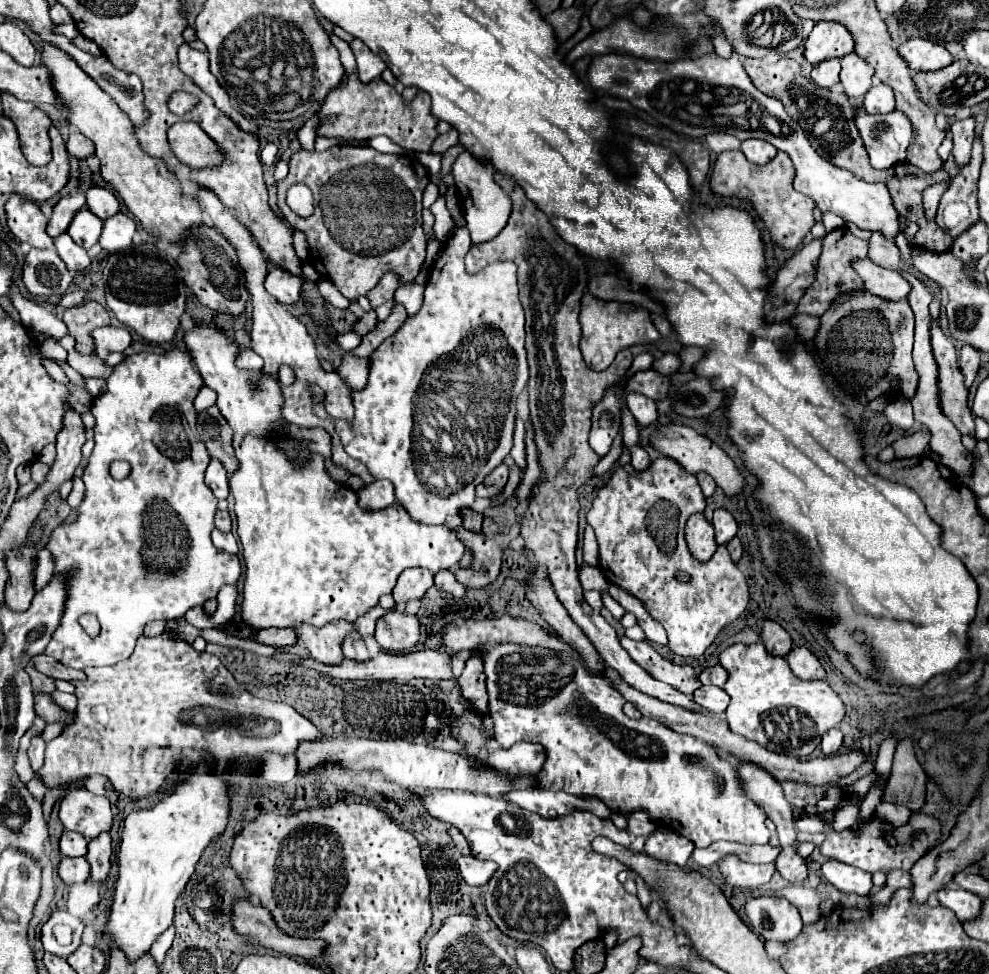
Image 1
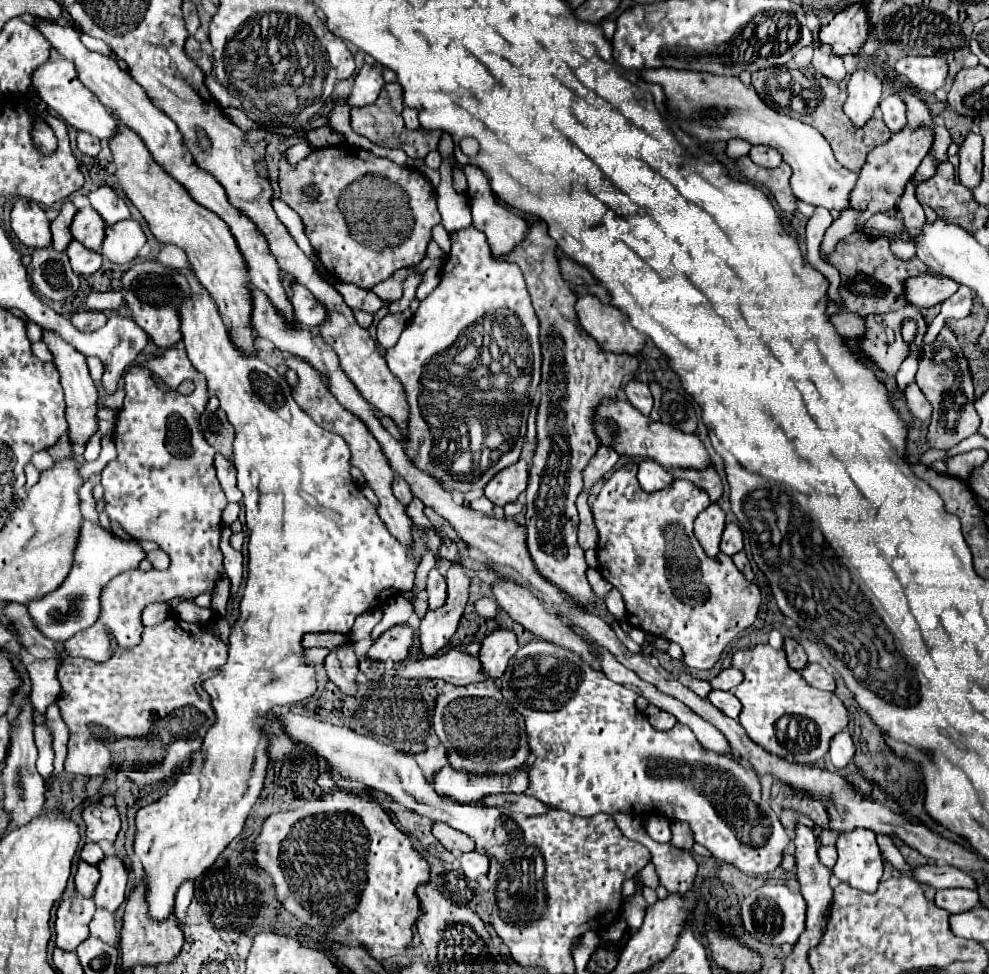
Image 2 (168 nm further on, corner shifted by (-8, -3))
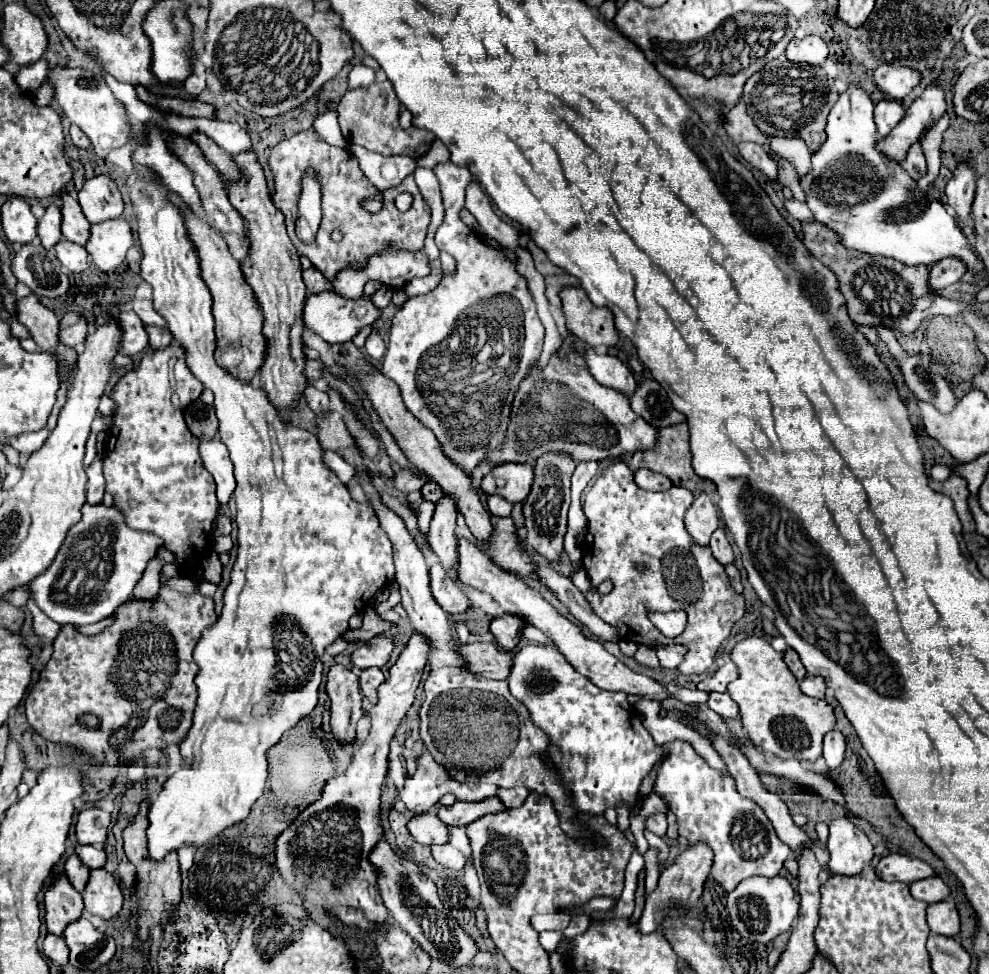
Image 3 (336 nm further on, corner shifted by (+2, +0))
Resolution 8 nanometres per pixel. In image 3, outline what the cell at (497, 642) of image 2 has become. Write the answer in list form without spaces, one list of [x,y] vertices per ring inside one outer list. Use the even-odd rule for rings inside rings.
[[[500,616],[494,618],[490,624],[490,632],[494,636],[494,642],[498,648],[512,652],[520,640],[520,628],[522,628],[522,620],[518,616]]]

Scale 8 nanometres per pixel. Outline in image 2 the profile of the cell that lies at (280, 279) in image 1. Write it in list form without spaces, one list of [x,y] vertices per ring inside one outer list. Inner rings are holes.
[[[300,283],[292,285],[290,303],[294,307],[296,319],[306,327],[320,327],[328,319],[326,307],[322,307],[322,303],[318,299],[314,299],[314,295]]]

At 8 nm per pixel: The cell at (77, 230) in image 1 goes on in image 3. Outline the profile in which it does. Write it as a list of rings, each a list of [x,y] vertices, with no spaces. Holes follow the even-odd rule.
[[[62,194],[62,234],[66,240],[76,244],[86,244],[90,238],[90,224],[78,204],[70,194]]]

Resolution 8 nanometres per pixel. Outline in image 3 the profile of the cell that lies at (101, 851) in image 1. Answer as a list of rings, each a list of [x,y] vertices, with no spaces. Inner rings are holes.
[[[106,868],[90,870],[90,880],[82,896],[84,896],[86,910],[106,920],[120,912],[122,900],[124,900],[118,880]]]

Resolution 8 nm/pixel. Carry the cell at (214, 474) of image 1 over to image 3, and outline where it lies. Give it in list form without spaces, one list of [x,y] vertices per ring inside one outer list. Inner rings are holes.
[[[218,438],[214,440],[202,440],[200,442],[200,456],[204,460],[206,470],[214,476],[216,482],[216,496],[218,502],[224,506],[228,504],[232,492],[234,492],[234,464],[228,456],[228,450],[224,450],[224,444],[220,444]]]

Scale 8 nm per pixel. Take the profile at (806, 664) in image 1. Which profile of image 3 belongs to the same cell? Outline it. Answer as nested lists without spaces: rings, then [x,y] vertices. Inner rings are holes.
[[[808,674],[808,676],[800,682],[800,690],[802,690],[804,694],[808,694],[808,696],[824,698],[824,690],[826,690],[824,678],[820,678],[820,676],[810,676],[810,674]]]

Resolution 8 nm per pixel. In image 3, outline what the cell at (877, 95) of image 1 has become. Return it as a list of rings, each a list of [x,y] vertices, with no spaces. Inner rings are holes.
[[[880,100],[874,108],[874,122],[882,136],[886,136],[902,118],[904,118],[904,108],[898,100]]]

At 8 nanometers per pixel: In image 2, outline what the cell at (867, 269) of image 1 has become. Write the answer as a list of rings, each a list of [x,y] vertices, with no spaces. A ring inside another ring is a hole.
[[[930,273],[908,279],[904,285],[906,285],[906,299],[916,307],[934,307],[938,303],[944,303],[960,287],[952,279]]]

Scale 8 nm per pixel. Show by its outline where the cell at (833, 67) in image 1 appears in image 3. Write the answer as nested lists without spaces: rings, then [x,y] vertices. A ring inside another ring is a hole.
[[[806,36],[804,40],[792,40],[786,48],[786,56],[790,62],[804,62],[812,66],[824,66],[828,58],[826,42],[820,36]]]

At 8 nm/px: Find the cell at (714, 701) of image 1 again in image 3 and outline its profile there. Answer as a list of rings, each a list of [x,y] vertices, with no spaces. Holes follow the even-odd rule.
[[[710,692],[708,696],[708,706],[718,712],[724,718],[736,718],[738,716],[738,704],[730,698],[730,694],[720,694],[720,692]]]

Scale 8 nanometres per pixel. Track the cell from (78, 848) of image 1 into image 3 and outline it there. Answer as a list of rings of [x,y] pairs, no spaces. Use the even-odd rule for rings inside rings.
[[[76,846],[76,854],[80,856],[80,860],[88,866],[88,868],[100,868],[106,862],[106,854],[104,850],[96,848],[96,846]]]

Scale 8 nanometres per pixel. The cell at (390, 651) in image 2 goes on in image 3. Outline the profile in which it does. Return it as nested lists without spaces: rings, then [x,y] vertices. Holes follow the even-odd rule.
[[[374,636],[372,640],[364,642],[360,648],[356,648],[352,652],[352,662],[356,668],[364,670],[364,668],[370,668],[370,666],[378,666],[382,668],[388,660],[390,660],[390,654],[392,654],[392,648],[394,648],[394,642],[392,642],[392,636]]]

